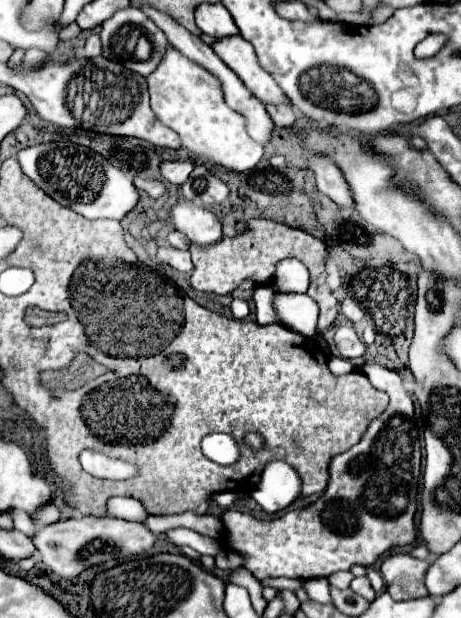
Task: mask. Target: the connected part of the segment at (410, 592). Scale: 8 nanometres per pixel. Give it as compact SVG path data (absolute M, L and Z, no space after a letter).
M408 553L390 555L382 561L382 577L388 593L396 601L418 599L428 595L424 587L424 571L430 567L428 561L410 557Z

